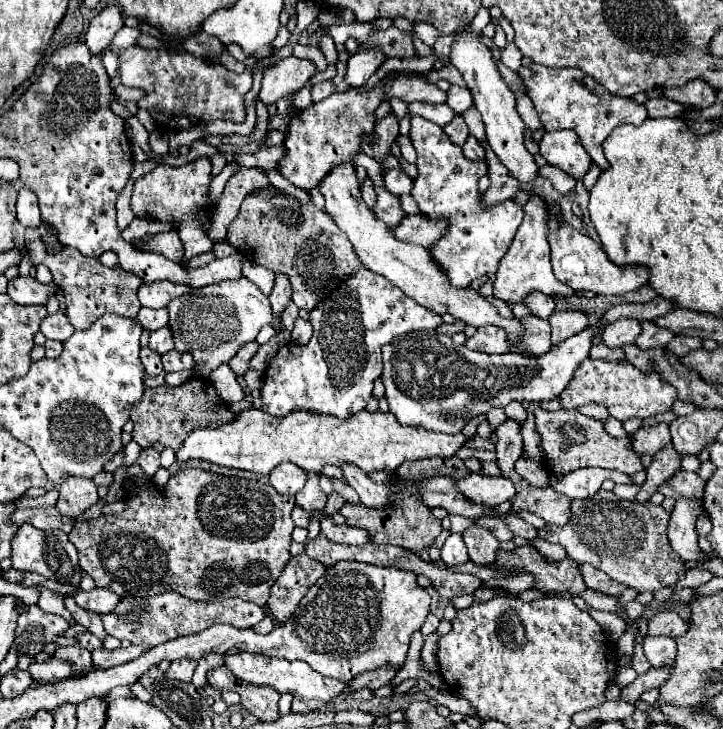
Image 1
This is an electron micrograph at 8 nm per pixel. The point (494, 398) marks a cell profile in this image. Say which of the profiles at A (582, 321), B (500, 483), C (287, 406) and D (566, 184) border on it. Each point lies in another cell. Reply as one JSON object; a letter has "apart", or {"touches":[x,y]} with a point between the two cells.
{"A":{"touches":[574,333]},"B":"apart","C":{"touches":[394,339]},"D":"apart"}

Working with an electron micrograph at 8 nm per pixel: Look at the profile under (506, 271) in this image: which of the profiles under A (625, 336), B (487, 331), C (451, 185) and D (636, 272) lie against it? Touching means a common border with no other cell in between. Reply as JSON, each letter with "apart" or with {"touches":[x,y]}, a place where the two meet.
{"A":"apart","B":"apart","C":{"touches":[512,240]},"D":{"touches":[550,259]}}

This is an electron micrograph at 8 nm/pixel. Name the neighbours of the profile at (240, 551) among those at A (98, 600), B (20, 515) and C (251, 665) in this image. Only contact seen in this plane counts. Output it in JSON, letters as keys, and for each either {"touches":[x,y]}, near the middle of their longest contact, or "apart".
{"A":{"touches":[110,590]},"B":{"touches":[73,527]},"C":"apart"}

